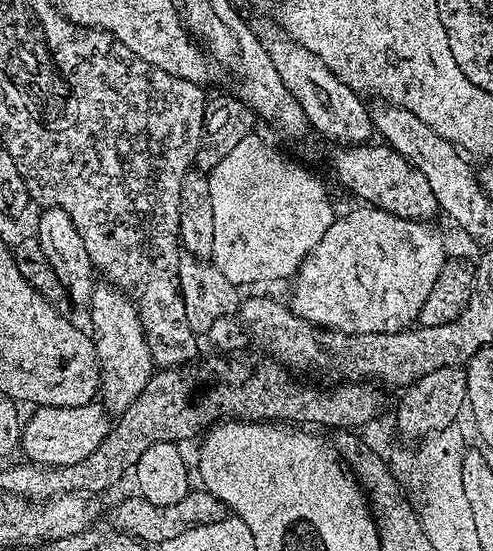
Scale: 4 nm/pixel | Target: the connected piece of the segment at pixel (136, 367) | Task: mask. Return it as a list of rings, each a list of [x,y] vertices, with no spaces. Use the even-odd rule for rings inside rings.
[[[104,282],[91,293],[92,316],[96,319],[98,337],[98,356],[106,367],[112,371],[116,384],[128,395],[134,398],[150,382],[154,375],[154,359],[152,344],[148,333],[144,330],[144,322],[140,317],[140,309],[135,300],[125,289],[112,282]]]

